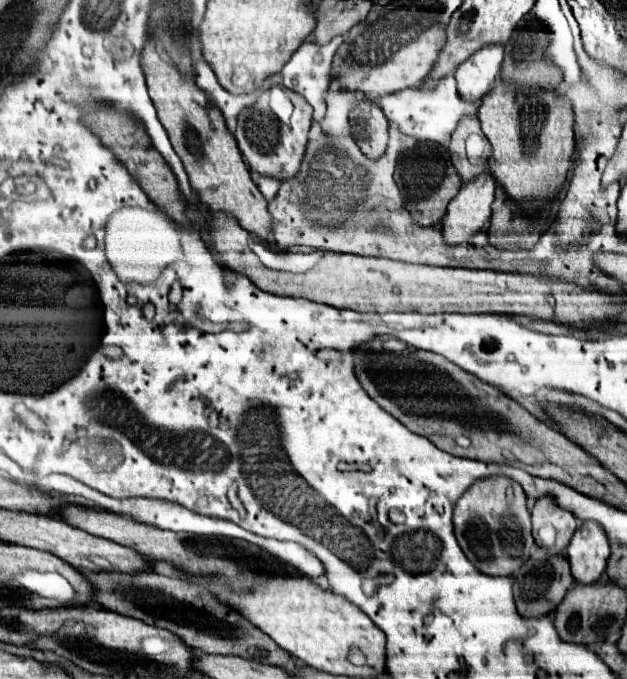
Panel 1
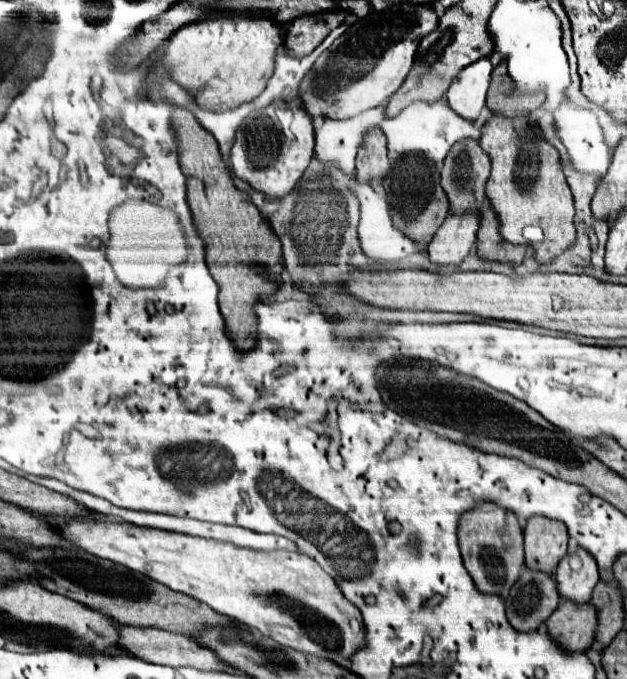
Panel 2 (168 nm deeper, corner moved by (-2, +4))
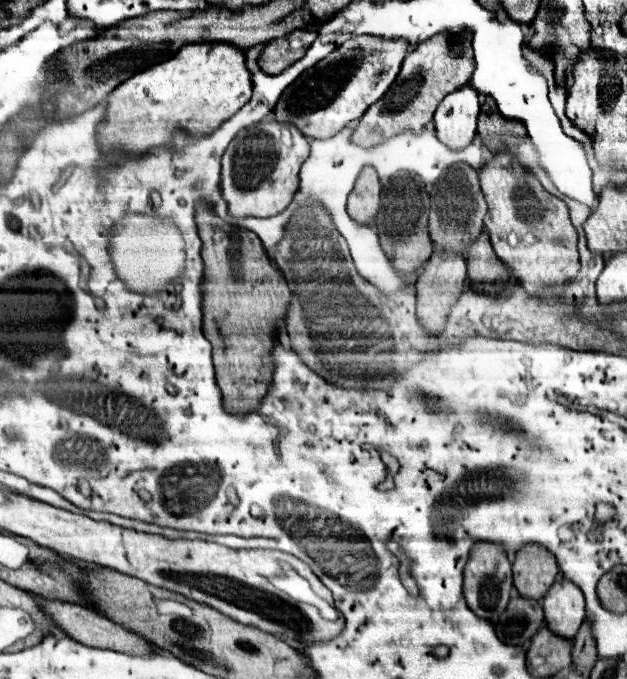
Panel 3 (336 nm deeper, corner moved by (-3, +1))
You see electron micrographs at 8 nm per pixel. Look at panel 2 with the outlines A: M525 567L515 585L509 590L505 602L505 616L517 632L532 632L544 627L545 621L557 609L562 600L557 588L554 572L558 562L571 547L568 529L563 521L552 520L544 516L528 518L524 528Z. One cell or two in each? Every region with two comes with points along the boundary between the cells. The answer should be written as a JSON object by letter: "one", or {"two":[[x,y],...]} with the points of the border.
{"A":{"two":[[525,566],[527,565],[539,571],[547,571],[553,575]]}}

